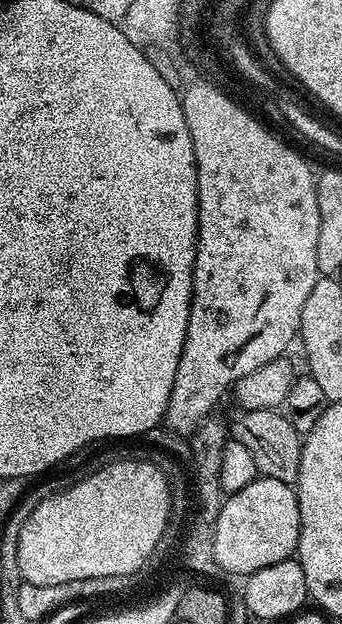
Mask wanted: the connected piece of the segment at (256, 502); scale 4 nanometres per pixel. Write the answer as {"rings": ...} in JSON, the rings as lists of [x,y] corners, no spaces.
{"rings":[[[262,476],[244,486],[244,490],[225,497],[215,524],[215,562],[223,573],[248,577],[256,570],[264,570],[264,566],[291,559],[297,553],[299,538],[297,491],[276,478]]]}

